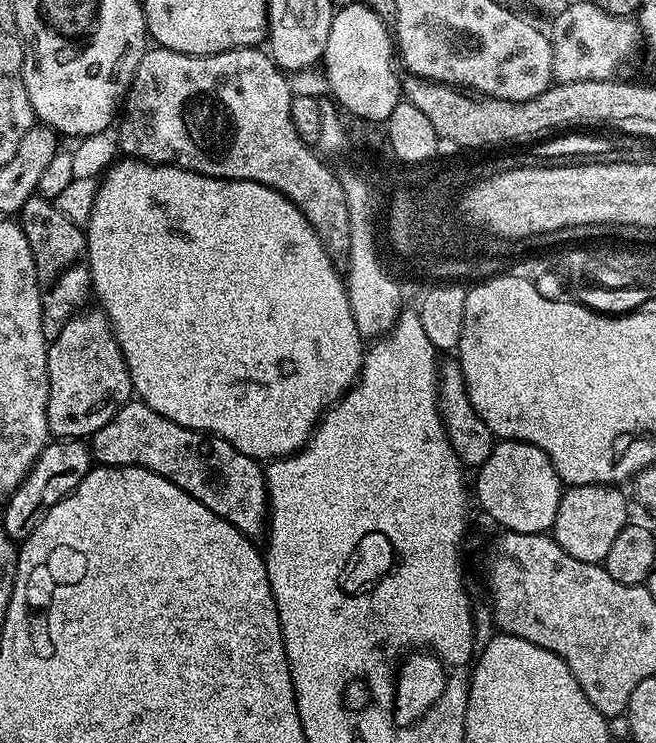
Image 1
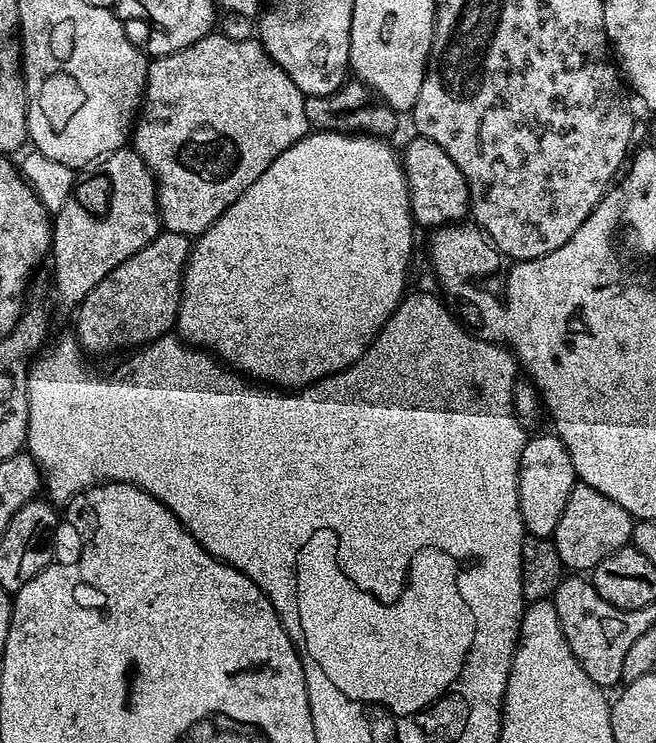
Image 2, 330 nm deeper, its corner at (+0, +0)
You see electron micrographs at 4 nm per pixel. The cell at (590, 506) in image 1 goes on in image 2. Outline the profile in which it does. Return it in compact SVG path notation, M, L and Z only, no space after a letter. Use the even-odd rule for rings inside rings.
M577 482L570 490L570 498L566 498L566 510L562 510L562 518L558 518L558 526L554 543L558 558L568 570L591 570L602 558L614 554L614 550L625 547L632 538L634 517L622 510L618 502L610 502L606 494L598 494L594 486L586 486Z

